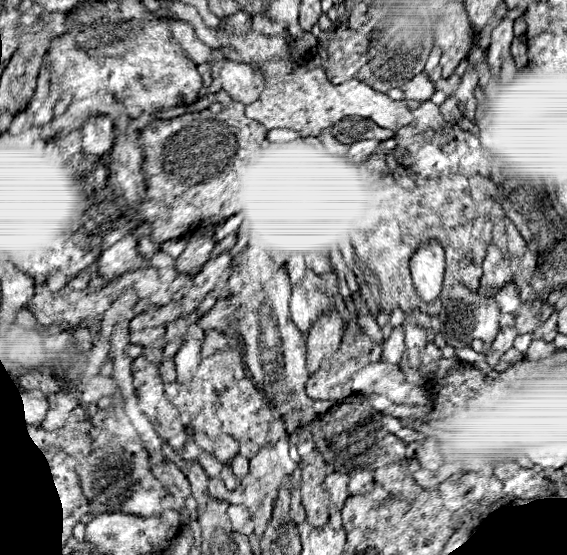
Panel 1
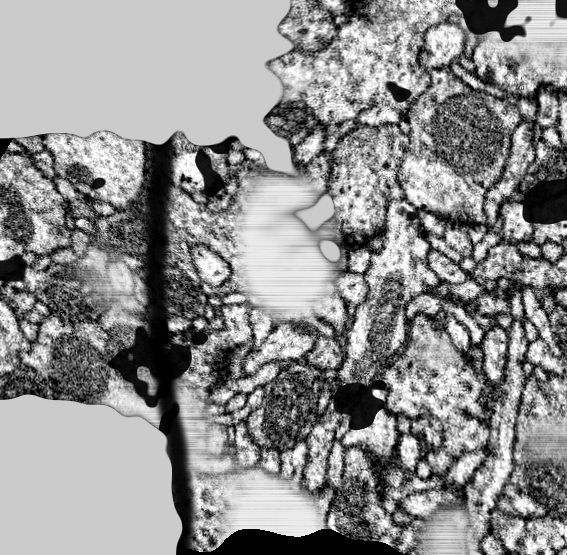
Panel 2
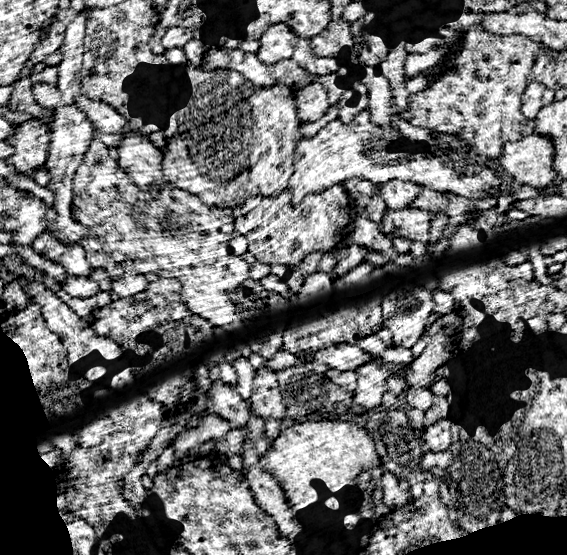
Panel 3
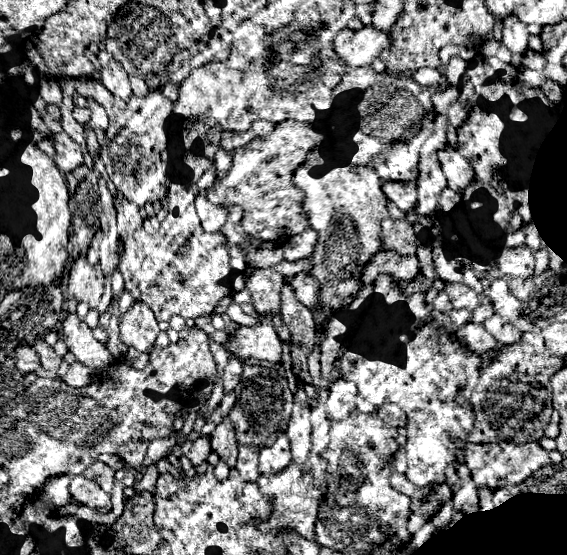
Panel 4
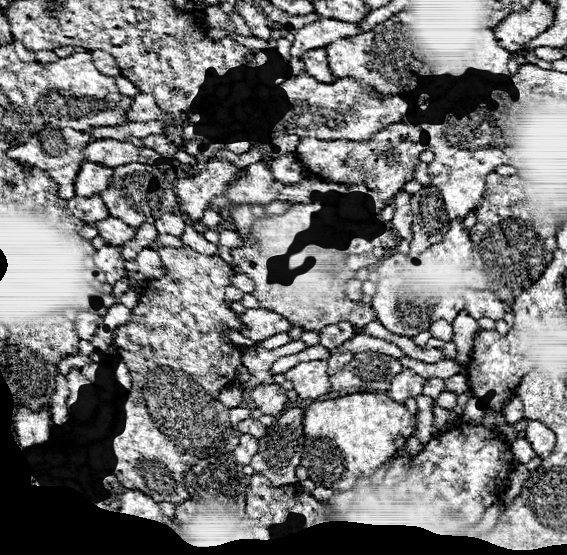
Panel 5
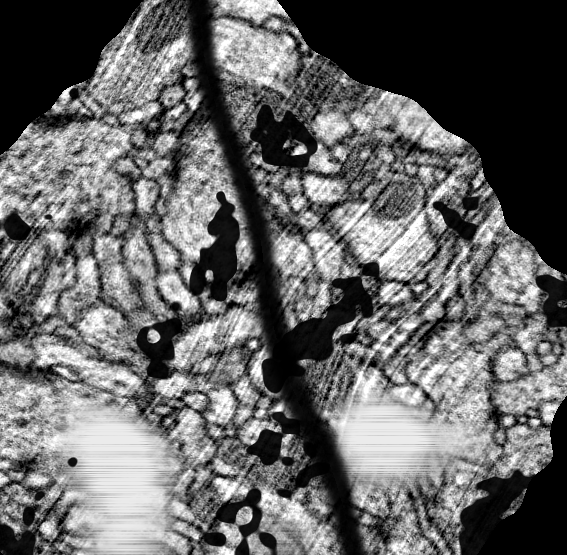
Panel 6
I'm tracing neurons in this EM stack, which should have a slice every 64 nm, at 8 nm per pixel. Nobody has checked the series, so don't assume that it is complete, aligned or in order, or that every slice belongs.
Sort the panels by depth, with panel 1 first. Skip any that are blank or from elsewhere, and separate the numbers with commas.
1, 2, 3, 4, 5, 6

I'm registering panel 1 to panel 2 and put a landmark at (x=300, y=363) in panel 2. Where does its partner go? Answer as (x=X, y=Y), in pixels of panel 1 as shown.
(x=348, y=395)

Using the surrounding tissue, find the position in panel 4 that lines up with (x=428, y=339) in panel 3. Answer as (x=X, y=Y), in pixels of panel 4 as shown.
(x=111, y=352)

